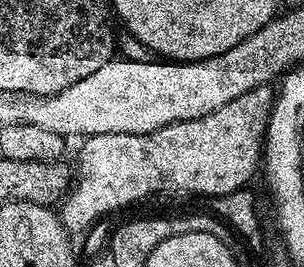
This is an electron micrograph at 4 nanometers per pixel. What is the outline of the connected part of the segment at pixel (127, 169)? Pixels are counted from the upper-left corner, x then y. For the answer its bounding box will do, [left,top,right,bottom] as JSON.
[58,86,275,233]

